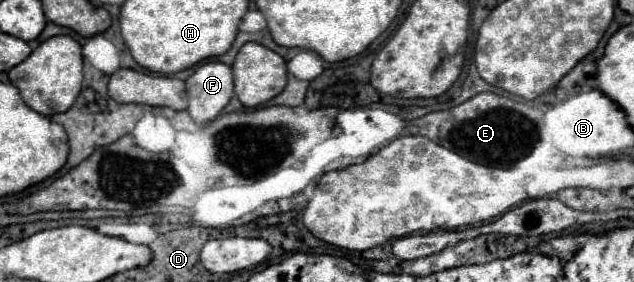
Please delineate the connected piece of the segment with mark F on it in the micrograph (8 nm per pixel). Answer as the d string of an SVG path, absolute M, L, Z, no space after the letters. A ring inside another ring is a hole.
M219 61L203 63L185 81L189 115L195 123L207 123L215 119L233 97L233 71Z

